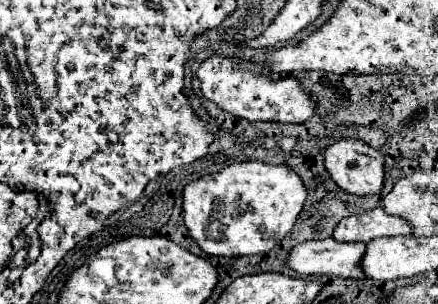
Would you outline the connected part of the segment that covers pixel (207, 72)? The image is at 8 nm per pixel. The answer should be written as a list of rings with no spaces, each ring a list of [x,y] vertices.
[[[213,55],[205,59],[199,67],[199,81],[205,99],[213,101],[223,111],[233,113],[235,117],[247,121],[281,121],[281,123],[303,123],[313,115],[315,103],[311,101],[309,95],[301,91],[297,79],[271,81],[267,75],[245,73],[231,63],[237,63],[237,59]]]

